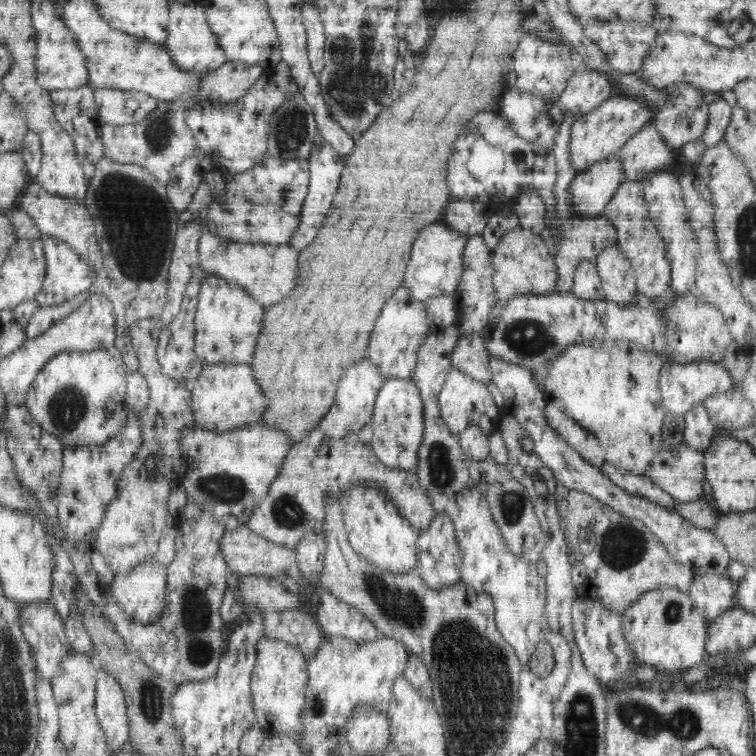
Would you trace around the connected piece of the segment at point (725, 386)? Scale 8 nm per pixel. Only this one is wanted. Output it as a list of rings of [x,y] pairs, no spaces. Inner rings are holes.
[[[701,361],[692,363],[665,362],[659,373],[659,389],[666,412],[684,416],[691,408],[702,405],[708,396],[735,389],[730,373],[720,365],[720,361]]]

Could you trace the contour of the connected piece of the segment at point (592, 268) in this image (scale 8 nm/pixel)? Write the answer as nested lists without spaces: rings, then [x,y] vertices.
[[[581,260],[576,267],[571,291],[582,300],[604,300],[601,276],[593,261]]]

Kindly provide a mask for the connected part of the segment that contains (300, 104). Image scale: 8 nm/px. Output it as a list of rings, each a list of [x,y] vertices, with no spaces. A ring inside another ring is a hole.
[[[284,59],[271,70],[273,81],[284,93],[284,104],[276,110],[270,128],[267,152],[276,158],[282,159],[306,159],[310,158],[311,148],[314,145],[317,133],[317,125],[313,109],[307,104],[305,97],[298,90],[298,85],[291,75],[289,64]]]

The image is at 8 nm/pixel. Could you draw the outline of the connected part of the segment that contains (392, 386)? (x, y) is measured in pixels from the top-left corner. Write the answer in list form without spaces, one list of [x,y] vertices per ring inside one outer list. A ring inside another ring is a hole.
[[[388,379],[378,391],[373,415],[370,420],[373,430],[371,446],[382,463],[416,473],[419,446],[423,442],[423,402],[419,389],[410,379]]]

